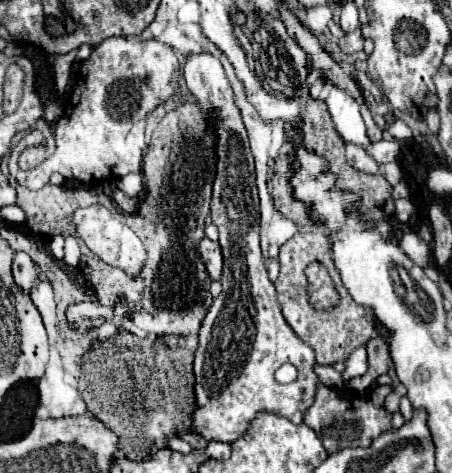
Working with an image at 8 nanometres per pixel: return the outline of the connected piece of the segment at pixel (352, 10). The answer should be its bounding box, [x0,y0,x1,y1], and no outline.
[339,2,360,34]

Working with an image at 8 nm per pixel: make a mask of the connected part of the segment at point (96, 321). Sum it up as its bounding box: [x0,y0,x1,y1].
[67,302,127,330]

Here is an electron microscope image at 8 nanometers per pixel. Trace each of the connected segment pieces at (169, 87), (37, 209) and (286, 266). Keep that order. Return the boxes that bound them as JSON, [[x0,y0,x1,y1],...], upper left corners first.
[[49,38,179,182],[17,186,115,234],[275,228,375,364]]

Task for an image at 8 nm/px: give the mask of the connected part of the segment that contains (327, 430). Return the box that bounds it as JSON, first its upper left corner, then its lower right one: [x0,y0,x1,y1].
[303,384,393,454]

